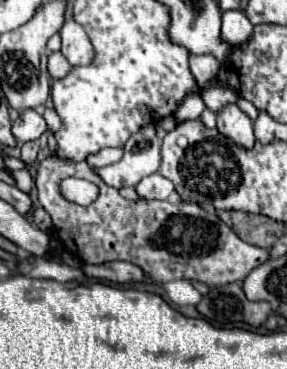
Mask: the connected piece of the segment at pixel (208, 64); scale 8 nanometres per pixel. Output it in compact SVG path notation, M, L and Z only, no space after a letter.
M194 53L190 55L190 71L200 87L212 77L216 77L218 69L220 69L220 61L214 55L194 55Z

